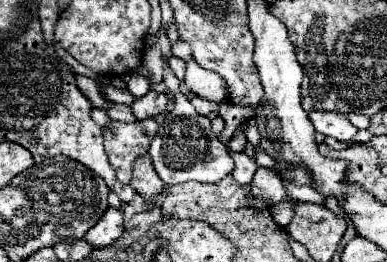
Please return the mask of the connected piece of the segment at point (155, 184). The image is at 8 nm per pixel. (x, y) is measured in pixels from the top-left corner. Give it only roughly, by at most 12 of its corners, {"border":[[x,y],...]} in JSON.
{"border":[[150,155],[136,159],[130,185],[154,199],[164,191]]}

